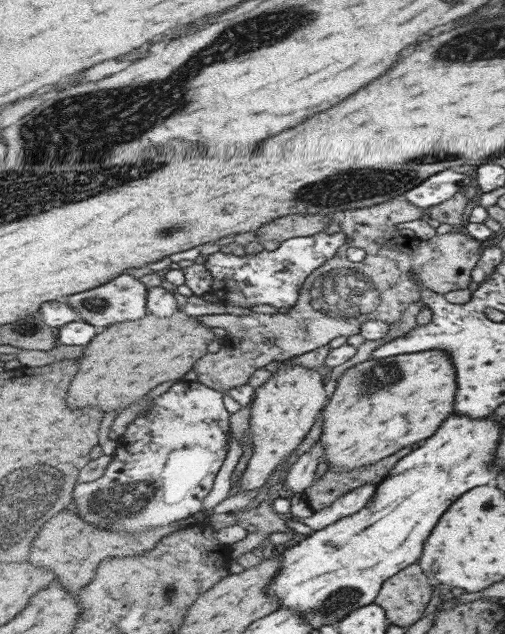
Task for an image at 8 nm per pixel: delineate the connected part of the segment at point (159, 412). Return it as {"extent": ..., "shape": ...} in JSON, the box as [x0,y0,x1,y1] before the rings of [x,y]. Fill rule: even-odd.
{"extent":[74,380,232,534],"shape":[[[182,380],[153,399],[151,412],[141,412],[139,418],[127,426],[127,432],[118,438],[113,461],[105,474],[99,480],[78,483],[74,500],[81,518],[103,530],[137,534],[177,523],[202,510],[229,454],[232,414],[223,404],[223,395],[200,381]]]}

